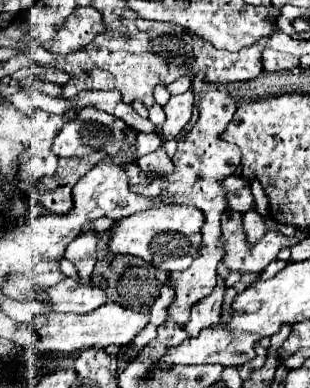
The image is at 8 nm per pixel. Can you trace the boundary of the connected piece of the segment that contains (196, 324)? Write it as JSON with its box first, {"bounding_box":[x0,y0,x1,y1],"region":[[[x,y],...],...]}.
{"bounding_box":[186,277,226,337],"region":[[[218,277],[216,289],[192,307],[192,315],[186,325],[186,331],[190,333],[190,337],[196,337],[196,333],[200,333],[200,329],[206,329],[208,325],[216,325],[216,321],[220,321],[224,293],[226,293],[226,281],[222,277]]]}

